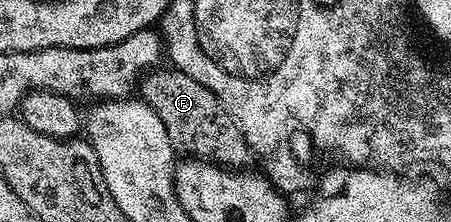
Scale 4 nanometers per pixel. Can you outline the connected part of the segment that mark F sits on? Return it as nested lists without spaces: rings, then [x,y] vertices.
[[[159,66],[147,71],[140,81],[141,99],[156,110],[160,122],[164,122],[164,130],[168,130],[168,138],[179,153],[190,158],[209,160],[212,164],[220,164],[231,170],[246,170],[255,163],[256,157],[251,152],[244,134],[240,134],[240,126],[232,118],[232,114],[208,90],[208,86],[200,86],[196,78],[188,78],[179,68]]]

